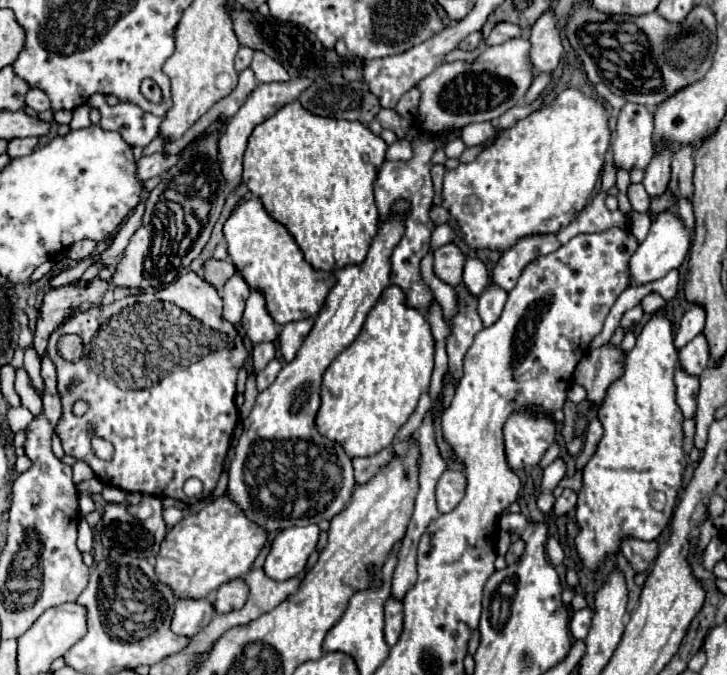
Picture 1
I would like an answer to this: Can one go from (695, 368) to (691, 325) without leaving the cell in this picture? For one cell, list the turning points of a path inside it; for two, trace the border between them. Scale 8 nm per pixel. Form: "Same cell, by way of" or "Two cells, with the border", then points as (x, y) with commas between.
Two cells, with the border (679, 351), (684, 346), (686, 346), (686, 344), (688, 344), (690, 340), (693, 340), (696, 336), (699, 336), (701, 333), (703, 333)

